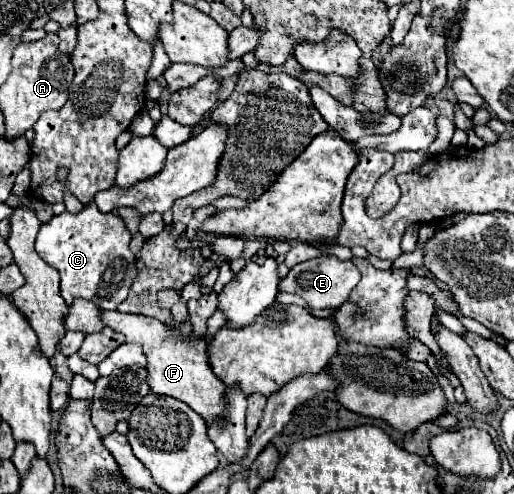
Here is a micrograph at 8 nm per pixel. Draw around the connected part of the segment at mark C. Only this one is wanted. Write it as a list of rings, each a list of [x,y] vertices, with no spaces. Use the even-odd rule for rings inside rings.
[[[91,202],[79,214],[63,212],[43,224],[35,240],[35,250],[59,272],[61,296],[67,306],[71,306],[75,298],[85,298],[95,302],[101,310],[117,310],[137,276],[129,242],[131,234],[123,220],[115,214],[101,214],[95,202]]]

